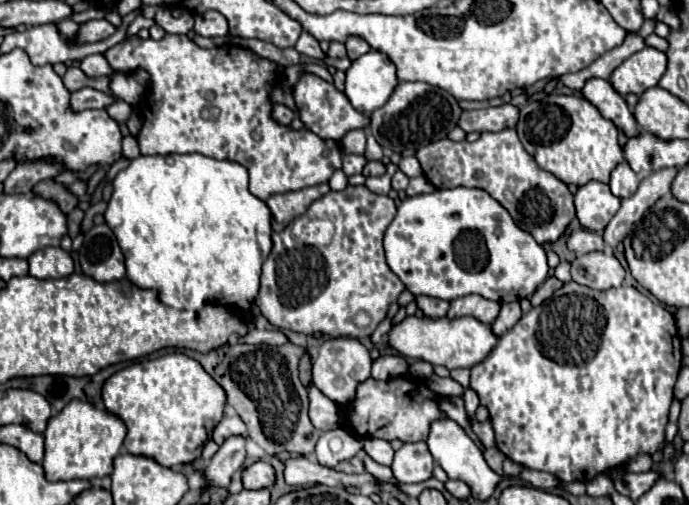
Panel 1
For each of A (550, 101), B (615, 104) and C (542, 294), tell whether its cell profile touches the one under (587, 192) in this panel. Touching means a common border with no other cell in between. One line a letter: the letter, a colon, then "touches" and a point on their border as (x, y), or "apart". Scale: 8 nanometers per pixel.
A: touches (593, 180)
B: apart
C: apart

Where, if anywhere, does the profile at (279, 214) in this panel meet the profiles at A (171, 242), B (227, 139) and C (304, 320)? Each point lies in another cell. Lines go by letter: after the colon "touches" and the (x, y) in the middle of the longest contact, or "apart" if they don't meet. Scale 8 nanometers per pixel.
A: touches (270, 213)
B: touches (295, 190)
C: touches (316, 200)

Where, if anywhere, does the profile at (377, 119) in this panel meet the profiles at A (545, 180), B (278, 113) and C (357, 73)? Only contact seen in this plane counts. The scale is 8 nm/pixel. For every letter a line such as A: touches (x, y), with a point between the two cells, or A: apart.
A: touches (431, 142)
B: apart
C: touches (387, 99)

